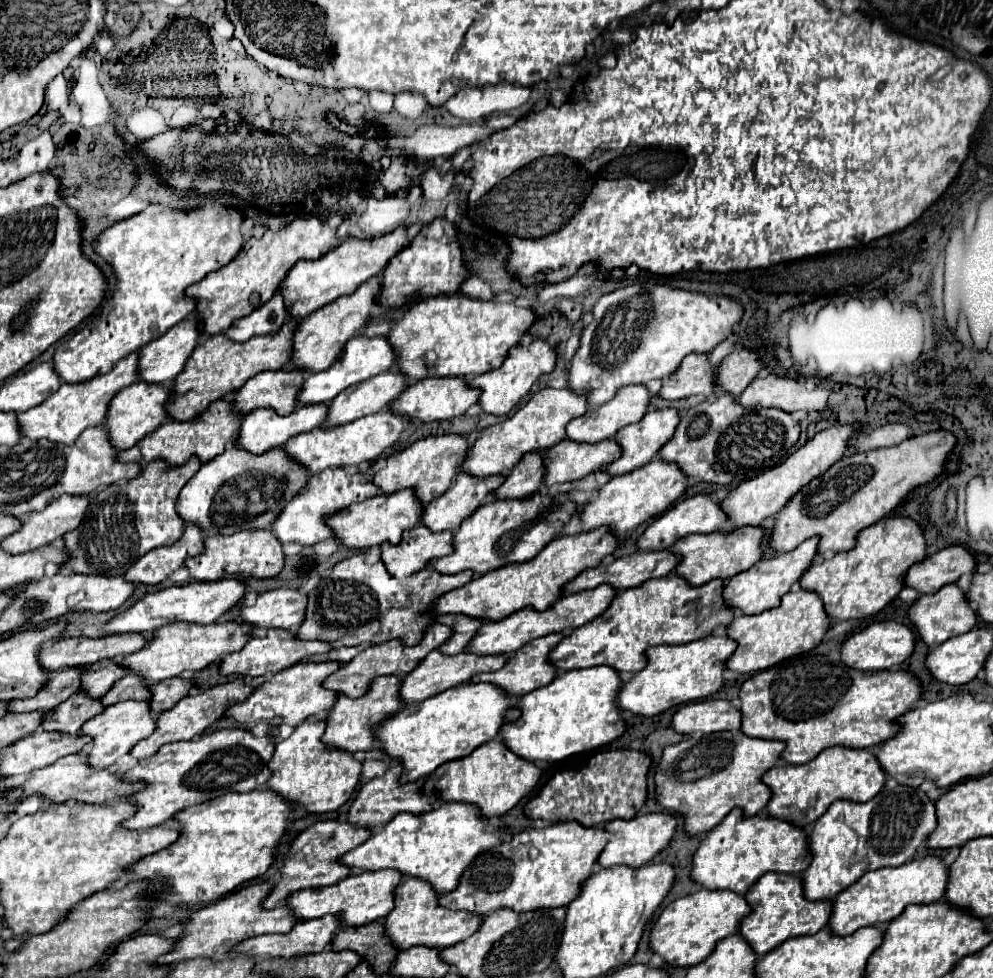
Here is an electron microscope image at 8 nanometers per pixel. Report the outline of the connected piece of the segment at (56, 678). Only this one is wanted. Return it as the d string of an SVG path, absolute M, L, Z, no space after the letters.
M80 668L76 670L60 670L60 672L54 672L48 682L42 686L42 690L38 690L36 696L32 698L24 698L24 700L10 700L6 702L6 710L8 712L46 712L46 710L52 710L54 706L58 706L58 702L64 702L70 694L76 694L78 692L78 686L80 686Z

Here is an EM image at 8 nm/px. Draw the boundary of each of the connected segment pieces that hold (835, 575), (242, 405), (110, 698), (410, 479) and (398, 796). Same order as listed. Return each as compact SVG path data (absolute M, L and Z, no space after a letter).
M890 516L890 518L882 518L880 522L868 526L866 530L862 530L856 536L854 548L850 548L848 552L838 552L830 560L824 560L822 564L808 568L802 574L802 578L798 580L798 584L802 590L810 590L810 592L816 592L820 596L820 600L824 602L824 610L832 620L864 618L864 616L872 616L872 614L880 612L884 606L888 606L896 598L896 594L904 588L902 576L906 574L906 570L912 564L920 562L922 558L926 558L924 530L910 518Z
M300 370L262 372L234 392L234 410L244 416L256 408L272 408L276 414L286 416L298 406L296 394L302 382L304 374Z
M128 674L124 676L122 680L118 680L102 698L102 706L110 706L110 704L116 704L116 702L122 702L122 700L148 700L150 698L150 690L148 690L148 684L134 676L134 674Z
M444 434L444 436L422 438L414 444L410 444L408 448L392 454L386 460L386 466L378 474L374 474L372 482L380 488L380 494L394 494L398 490L410 488L416 492L418 502L422 506L426 506L428 502L436 500L452 486L452 480L458 474L458 466L466 458L466 450L468 450L468 444L466 444L466 436L462 436L462 434Z
M394 764L390 766L382 776L370 780L368 784L364 784L350 810L346 812L346 820L352 824L352 826L358 826L358 828L366 828L370 832L376 832L380 830L386 822L390 822L394 816L402 814L402 812L408 812L408 814L422 814L422 812L430 812L436 804L438 804L438 796L436 794L422 794L420 792L420 784L418 782L410 782L410 784L398 784L398 778L402 774L402 766Z

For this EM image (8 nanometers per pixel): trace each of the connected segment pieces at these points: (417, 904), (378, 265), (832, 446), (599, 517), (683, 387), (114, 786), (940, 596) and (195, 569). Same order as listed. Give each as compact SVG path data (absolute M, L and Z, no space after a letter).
M404 878L394 890L394 910L384 916L384 934L398 950L406 950L410 946L446 948L474 934L482 920L484 918L478 918L474 914L440 908L438 894L428 886L428 882L422 882L418 878Z
M400 226L390 234L384 234L382 238L372 238L372 240L358 240L358 238L346 238L340 246L332 248L328 254L316 258L316 260L302 260L298 262L290 274L286 274L282 286L280 286L280 294L284 298L284 306L286 312L292 318L306 318L308 314L312 314L314 310L334 302L340 296L352 294L362 282L370 280L372 276L378 276L388 260L402 250L404 246L408 246L406 240L406 228Z
M834 426L824 432L818 432L810 442L806 442L802 448L798 448L794 454L790 454L780 466L768 470L766 474L760 474L752 480L742 482L736 486L724 500L720 500L720 508L728 516L728 528L734 530L740 526L758 526L762 520L778 514L782 506L812 478L824 474L836 460L840 460L848 452L848 438L852 436L854 428L852 426Z
M654 458L646 466L640 466L638 470L610 478L598 490L598 496L584 504L580 512L582 530L588 532L600 526L608 526L614 536L622 536L632 528L640 526L642 522L666 512L684 494L686 486L688 486L686 476L682 474L682 470L678 470L678 466L674 466L674 462L662 462Z
M706 354L686 356L678 370L670 374L670 378L662 380L662 388L658 392L658 396L664 400L680 400L692 394L716 394L714 366L708 362Z
M72 754L66 758L60 758L58 762L54 762L52 766L40 768L36 772L30 774L30 778L26 778L26 782L18 788L14 788L6 800L8 802L20 802L26 800L34 794L40 794L42 800L50 802L50 804L62 804L68 800L76 800L76 802L86 802L86 804L100 804L108 798L124 798L132 792L138 790L138 784L124 784L122 782L122 774L114 774L110 770L100 770L96 772L94 768L88 766L86 758L80 754Z
M946 584L942 586L936 594L930 594L930 596L920 596L910 608L908 608L908 618L910 622L914 624L914 628L918 630L920 634L920 640L934 648L942 642L946 642L948 638L954 638L954 636L960 636L960 634L966 634L972 630L972 626L976 624L976 614L974 610L966 604L966 598L962 598L964 592L956 586L956 584Z
M242 530L232 536L212 536L204 540L202 554L188 558L184 564L194 580L222 580L234 574L254 578L274 578L284 566L280 542L270 530Z

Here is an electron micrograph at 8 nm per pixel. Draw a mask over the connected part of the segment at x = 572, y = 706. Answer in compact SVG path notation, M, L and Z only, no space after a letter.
M610 666L562 672L548 686L516 698L514 708L520 710L520 716L502 724L502 742L528 762L560 762L572 754L600 748L616 740L626 728L616 706L620 686L618 672Z

